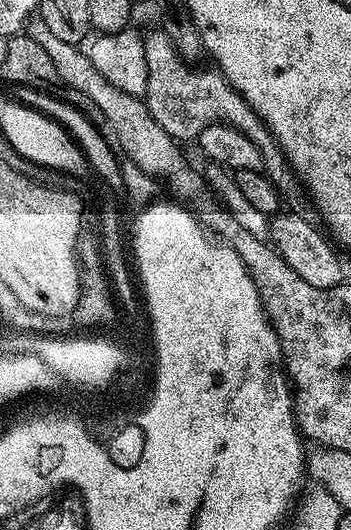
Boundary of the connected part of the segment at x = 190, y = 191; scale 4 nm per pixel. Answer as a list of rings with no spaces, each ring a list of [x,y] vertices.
[[[39,17],[29,19],[26,34],[34,37],[34,41],[42,45],[42,49],[46,49],[50,61],[54,61],[54,69],[58,69],[58,75],[67,87],[78,89],[78,93],[83,93],[90,101],[94,101],[97,112],[101,116],[104,114],[105,121],[112,126],[112,131],[116,134],[115,146],[121,152],[124,150],[128,154],[127,162],[133,163],[157,181],[165,179],[169,189],[174,194],[181,195],[181,197],[176,196],[181,200],[205,190],[203,174],[185,161],[181,144],[173,139],[170,133],[166,133],[166,129],[162,129],[158,121],[154,121],[147,103],[141,96],[122,93],[122,89],[110,85],[110,81],[106,81],[106,77],[102,77],[102,73],[94,69],[87,50],[81,49],[75,43],[67,43],[54,37],[54,33],[46,29],[46,21],[42,21]]]

